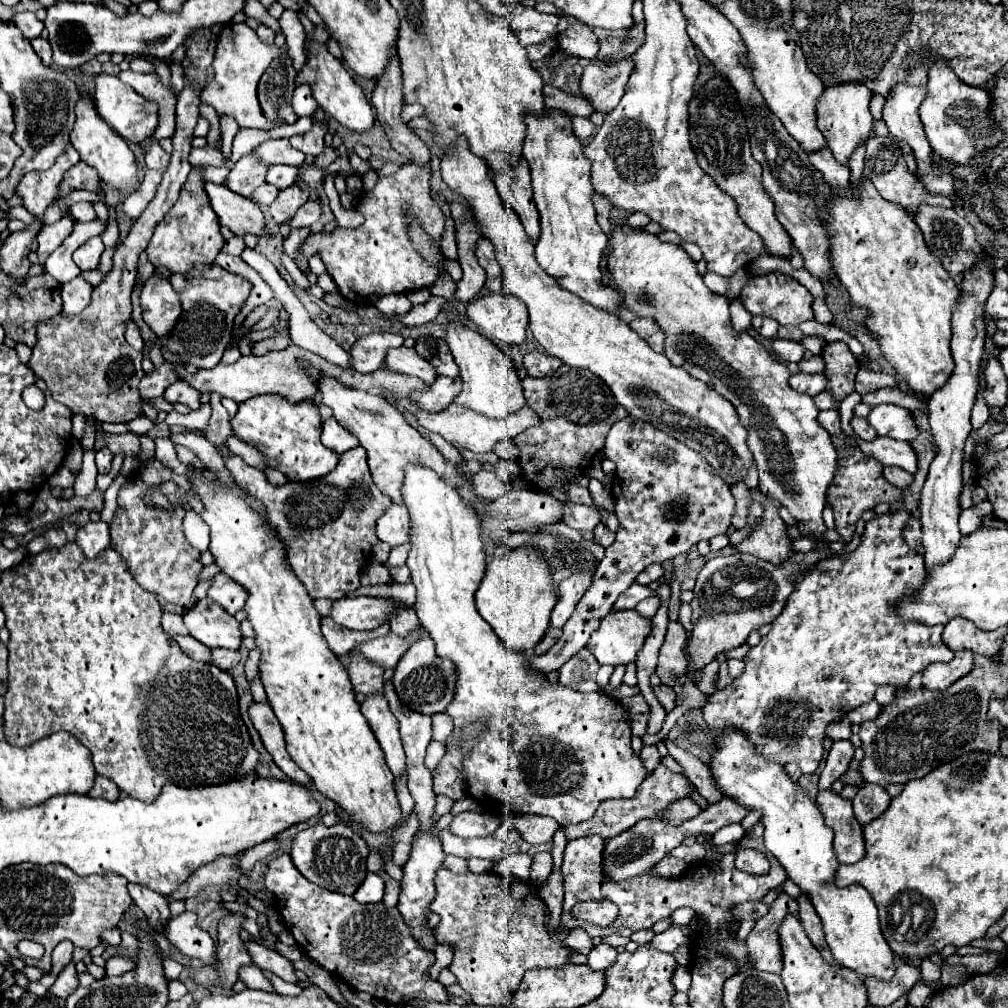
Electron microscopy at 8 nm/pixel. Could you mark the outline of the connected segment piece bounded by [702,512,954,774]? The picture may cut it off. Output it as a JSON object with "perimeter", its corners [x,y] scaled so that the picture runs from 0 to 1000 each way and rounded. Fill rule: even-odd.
{"perimeter":[[[891,508],[891,510],[879,510],[879,512],[869,512],[867,516],[863,516],[859,520],[859,526],[855,530],[855,538],[853,542],[849,544],[849,548],[843,548],[839,552],[829,552],[829,554],[821,554],[821,556],[813,556],[810,562],[806,562],[806,565],[802,567],[802,571],[790,579],[788,587],[784,589],[778,605],[774,611],[770,611],[766,615],[766,625],[756,631],[756,635],[744,643],[744,647],[740,649],[738,653],[738,659],[740,659],[740,665],[736,671],[732,671],[724,681],[716,683],[716,685],[710,685],[708,688],[702,690],[696,706],[698,706],[698,714],[704,722],[704,726],[708,730],[714,730],[720,722],[728,722],[728,724],[734,724],[740,728],[740,732],[746,736],[746,740],[750,742],[752,748],[756,748],[758,752],[766,754],[766,756],[772,756],[772,758],[782,758],[782,756],[788,756],[794,760],[794,764],[798,768],[806,768],[815,750],[817,750],[817,742],[815,742],[815,734],[817,734],[817,724],[823,716],[829,716],[829,714],[835,714],[843,704],[867,694],[867,687],[871,681],[887,681],[887,683],[893,683],[893,681],[899,681],[901,675],[905,673],[905,669],[909,667],[915,667],[921,659],[927,659],[927,657],[942,657],[946,653],[946,647],[940,645],[940,641],[937,641],[935,637],[935,625],[937,621],[901,621],[901,617],[893,617],[893,613],[885,613],[885,601],[883,597],[889,597],[889,593],[893,593],[893,589],[905,589],[905,585],[909,585],[909,581],[913,581],[913,577],[917,575],[917,554],[911,552],[897,536],[895,536],[895,522],[897,518],[903,514],[901,508]]]}

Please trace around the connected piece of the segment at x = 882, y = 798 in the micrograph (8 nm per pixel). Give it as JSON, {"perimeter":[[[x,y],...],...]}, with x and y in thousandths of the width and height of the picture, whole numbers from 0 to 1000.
{"perimeter":[[[857,778],[845,796],[847,796],[849,813],[853,817],[861,817],[863,813],[867,813],[879,806],[879,802],[883,798],[883,790],[881,790],[879,782],[871,780],[871,778]]]}

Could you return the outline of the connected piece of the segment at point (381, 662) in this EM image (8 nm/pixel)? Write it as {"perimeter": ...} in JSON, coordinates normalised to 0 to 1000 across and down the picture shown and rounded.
{"perimeter":[[[413,623],[405,633],[395,633],[391,629],[383,629],[379,633],[359,637],[351,645],[359,647],[365,655],[369,655],[371,659],[375,659],[379,663],[391,663],[395,659],[397,651],[405,645],[405,641],[409,637],[413,637],[417,631],[425,631],[425,627],[419,625],[419,623]]]}

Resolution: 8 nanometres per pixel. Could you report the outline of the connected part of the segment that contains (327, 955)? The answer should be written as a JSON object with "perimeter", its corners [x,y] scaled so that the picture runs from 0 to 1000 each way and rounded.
{"perimeter":[[[286,847],[270,853],[264,865],[264,881],[274,887],[274,899],[282,909],[282,917],[304,948],[351,982],[367,984],[373,992],[387,996],[399,996],[401,990],[444,992],[442,980],[425,968],[431,946],[413,937],[395,901],[383,901],[381,895],[357,897],[351,889],[321,883],[302,873]]]}

